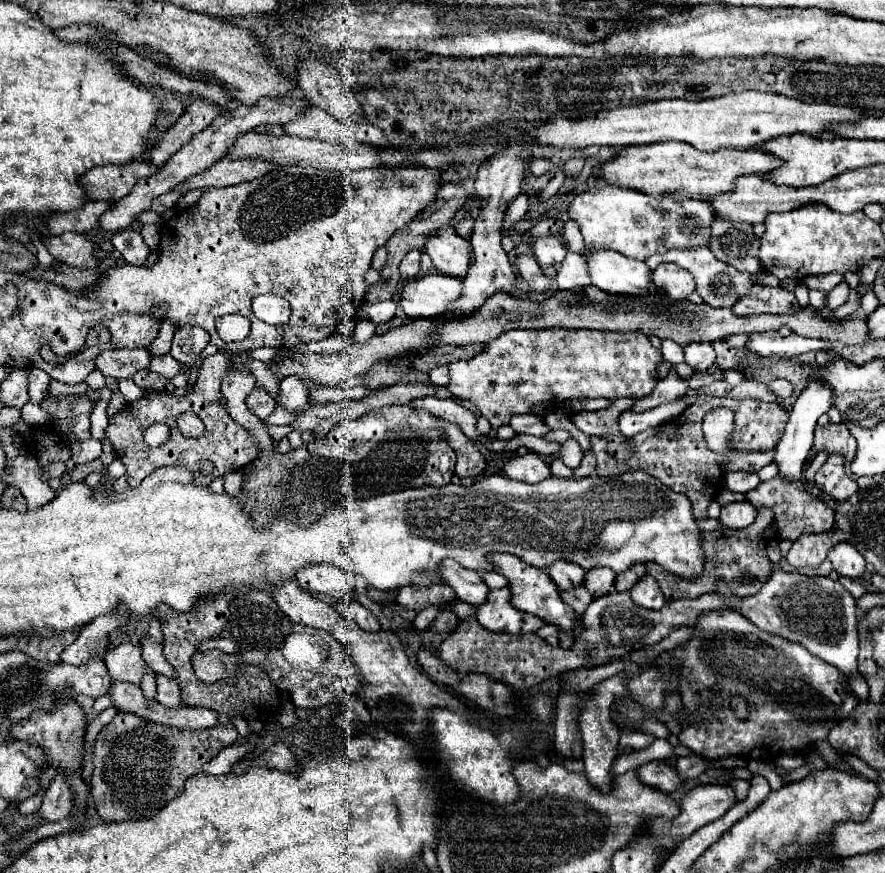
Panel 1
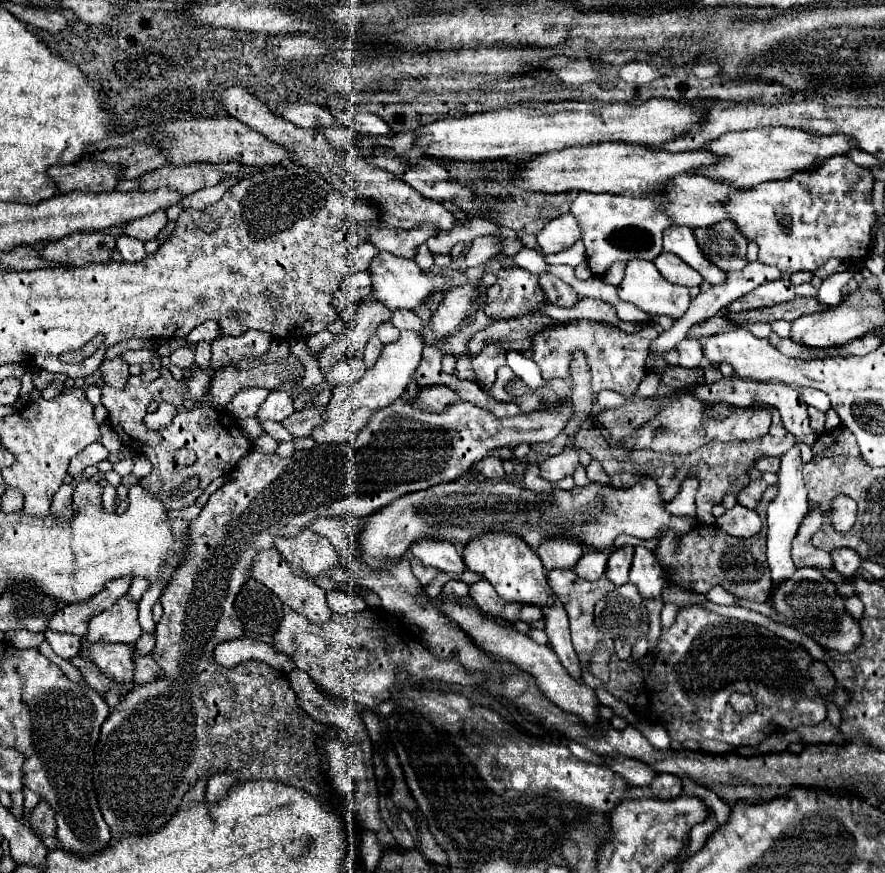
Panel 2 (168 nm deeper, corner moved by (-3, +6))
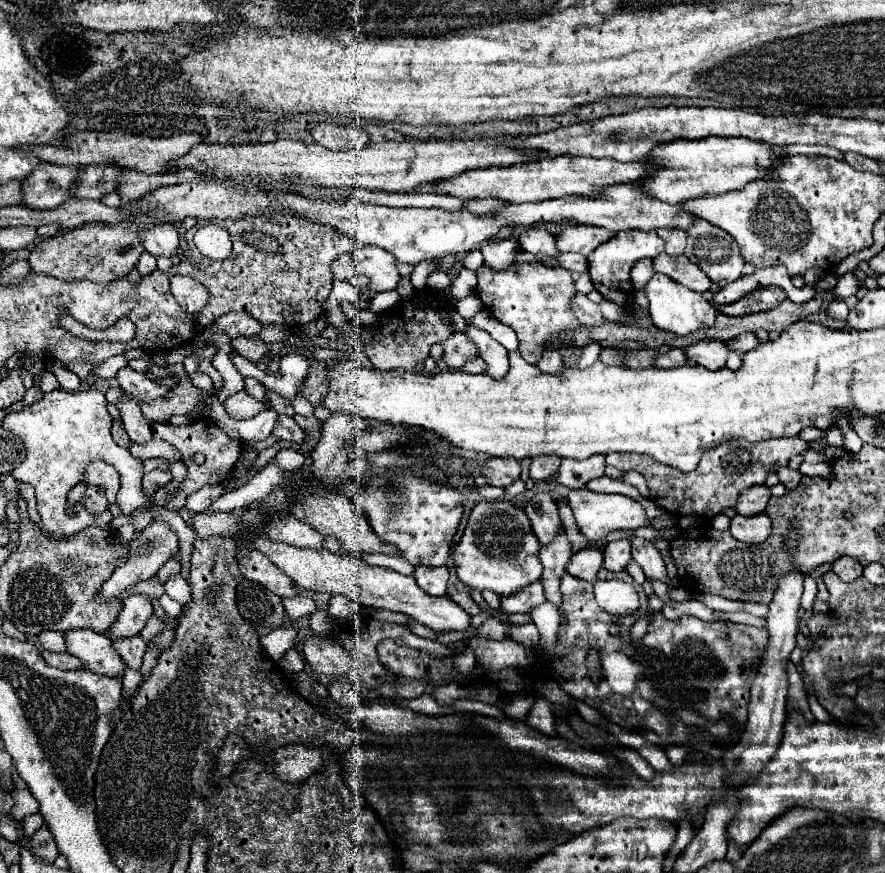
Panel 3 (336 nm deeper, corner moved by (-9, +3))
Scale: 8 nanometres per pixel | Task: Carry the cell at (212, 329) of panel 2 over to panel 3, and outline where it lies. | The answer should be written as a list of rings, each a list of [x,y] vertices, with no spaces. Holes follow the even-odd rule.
[[[230,312],[220,316],[216,322],[216,328],[224,330],[230,338],[238,338],[238,336],[256,336],[262,330],[262,324],[256,322],[252,316],[248,314],[240,314],[240,312]]]

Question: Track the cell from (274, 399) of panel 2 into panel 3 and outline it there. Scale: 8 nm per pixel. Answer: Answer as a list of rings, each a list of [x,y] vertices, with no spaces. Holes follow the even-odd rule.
[[[214,398],[212,400],[212,414],[210,418],[224,430],[228,432],[228,436],[232,440],[238,440],[242,444],[248,444],[248,442],[258,442],[258,440],[264,440],[272,434],[272,428],[278,420],[278,412],[272,410],[272,408],[266,408],[262,410],[260,414],[256,414],[254,418],[248,418],[248,420],[232,420],[226,416],[226,410],[224,406]]]

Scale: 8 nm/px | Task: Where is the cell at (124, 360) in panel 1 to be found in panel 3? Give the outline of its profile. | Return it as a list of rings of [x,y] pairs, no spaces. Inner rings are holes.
[[[122,368],[116,374],[122,390],[134,398],[138,398],[140,402],[150,402],[156,398],[162,398],[164,394],[168,394],[168,386],[160,386],[156,382],[152,382],[146,374],[134,372],[132,368]]]

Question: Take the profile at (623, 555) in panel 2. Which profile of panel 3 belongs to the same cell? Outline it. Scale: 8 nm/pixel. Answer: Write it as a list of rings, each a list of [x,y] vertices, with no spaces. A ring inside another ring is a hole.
[[[616,540],[608,542],[602,550],[604,554],[604,568],[610,572],[620,572],[626,568],[626,564],[632,560],[630,554],[630,540]]]

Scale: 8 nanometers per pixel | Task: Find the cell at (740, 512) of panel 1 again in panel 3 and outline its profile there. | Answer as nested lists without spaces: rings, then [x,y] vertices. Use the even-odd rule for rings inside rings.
[[[766,514],[734,516],[730,534],[746,544],[760,544],[770,536],[770,518]]]

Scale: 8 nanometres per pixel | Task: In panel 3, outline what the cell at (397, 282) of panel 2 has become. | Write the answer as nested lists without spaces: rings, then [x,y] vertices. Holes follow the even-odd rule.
[[[358,246],[352,252],[352,260],[356,264],[356,272],[368,278],[368,296],[396,290],[400,282],[400,274],[396,270],[396,258],[378,246]]]

